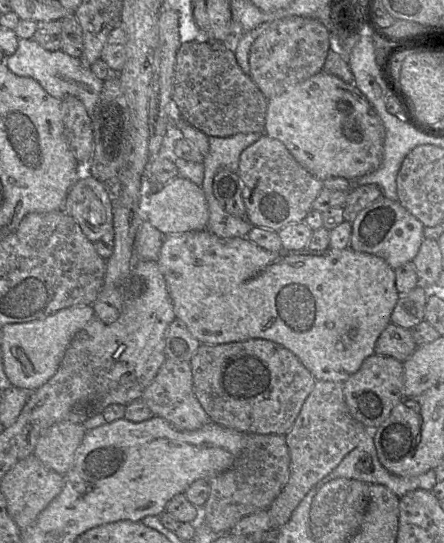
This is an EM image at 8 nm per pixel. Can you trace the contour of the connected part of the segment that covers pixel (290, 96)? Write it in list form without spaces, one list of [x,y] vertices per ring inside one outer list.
[[[324,71],[267,101],[264,134],[280,140],[296,161],[321,181],[332,177],[355,180],[376,171],[383,159],[385,127],[374,107],[354,84]]]

